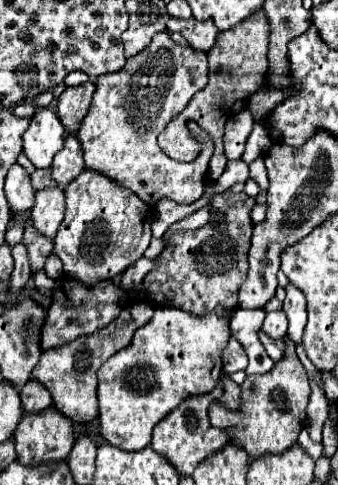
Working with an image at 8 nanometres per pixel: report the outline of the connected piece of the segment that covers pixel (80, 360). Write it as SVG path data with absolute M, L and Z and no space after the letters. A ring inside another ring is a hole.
M148 299L130 301L122 307L120 315L110 325L98 329L96 333L82 335L66 345L42 351L42 357L40 357L38 365L34 367L32 377L48 387L48 391L52 393L54 407L58 411L66 413L66 417L70 417L72 421L80 421L80 423L88 423L98 415L98 399L96 399L98 369L110 355L114 355L116 351L120 351L122 347L126 347L130 343L134 329L146 325L152 319L154 309L156 307Z

